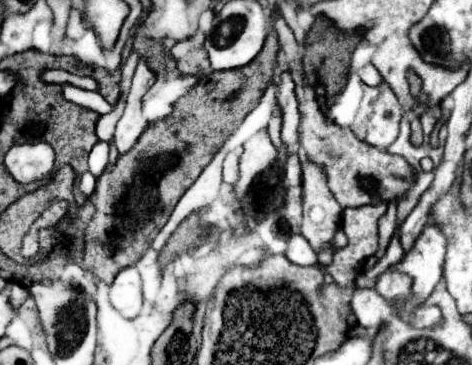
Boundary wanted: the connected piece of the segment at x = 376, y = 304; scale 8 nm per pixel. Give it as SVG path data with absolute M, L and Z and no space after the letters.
M354 290L352 310L356 314L358 324L374 330L380 326L380 322L390 318L390 314L394 312L394 306L390 306L374 290Z

